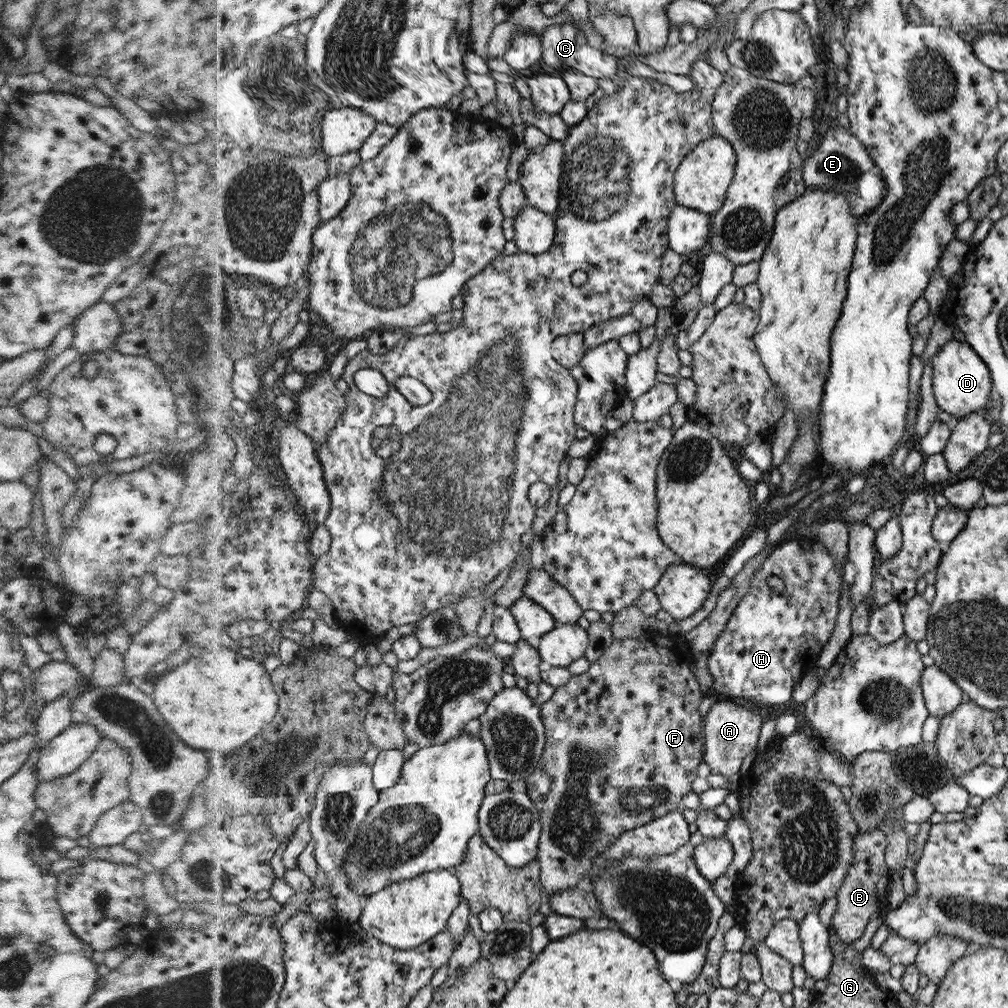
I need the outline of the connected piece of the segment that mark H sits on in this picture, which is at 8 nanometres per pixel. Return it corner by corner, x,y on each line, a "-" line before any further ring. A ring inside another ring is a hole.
815,536
797,537
795,540
788,540
780,543
779,546
769,554
766,562
762,563
761,568
754,571
753,579
749,584
749,591
742,597
742,600
740,600
737,607
732,611
726,628
719,634
719,637
716,639
716,642
714,642
713,647
709,652
707,663
710,675
712,675
712,679
714,679
714,691
728,697
745,698
745,700
751,699
752,701
769,705
780,705
792,700
795,689
799,686
800,681
803,680
803,676
807,674
808,670
816,668
815,662
818,660
820,651
822,650
822,647
827,644
835,629
839,611
839,596
844,564
846,564
846,562
835,564
834,557
829,553
824,542
818,540
-
772,575
778,576
784,581
784,591
782,595
775,594
774,596
770,596
770,591
772,589
767,585
766,580

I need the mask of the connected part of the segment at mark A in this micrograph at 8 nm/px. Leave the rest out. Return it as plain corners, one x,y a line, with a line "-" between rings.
717,701
706,713
705,735
706,753
704,763
710,766
711,774
722,774
722,776
732,776
740,770
744,758
758,746
758,734
760,726
764,724
762,716
752,712
749,708
738,706
733,701

